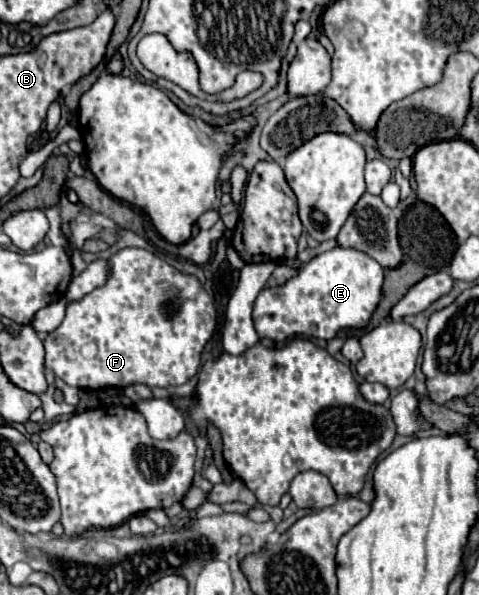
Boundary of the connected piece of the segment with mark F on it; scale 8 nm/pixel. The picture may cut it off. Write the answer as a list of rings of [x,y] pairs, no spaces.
[[[121,249],[108,259],[109,277],[103,287],[93,289],[77,303],[67,305],[63,323],[45,339],[45,367],[59,379],[79,389],[127,387],[143,383],[149,387],[171,387],[189,381],[201,363],[201,351],[215,331],[215,307],[209,293],[195,275],[185,275],[155,253],[145,249]]]

